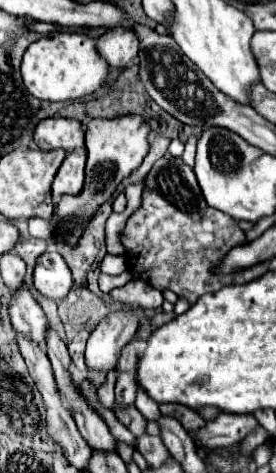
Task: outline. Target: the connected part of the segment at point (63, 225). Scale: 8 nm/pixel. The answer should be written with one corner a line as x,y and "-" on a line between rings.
124,115
116,119
90,119
86,131
86,149
88,149
86,181
78,195
62,195
60,203
56,205
54,209
56,239
66,239
66,243
70,245
78,241
74,235
80,235
80,231
88,225
88,221
94,217
98,207
112,197
116,187
134,169
140,167
142,159
148,153
148,133
150,127
138,115

